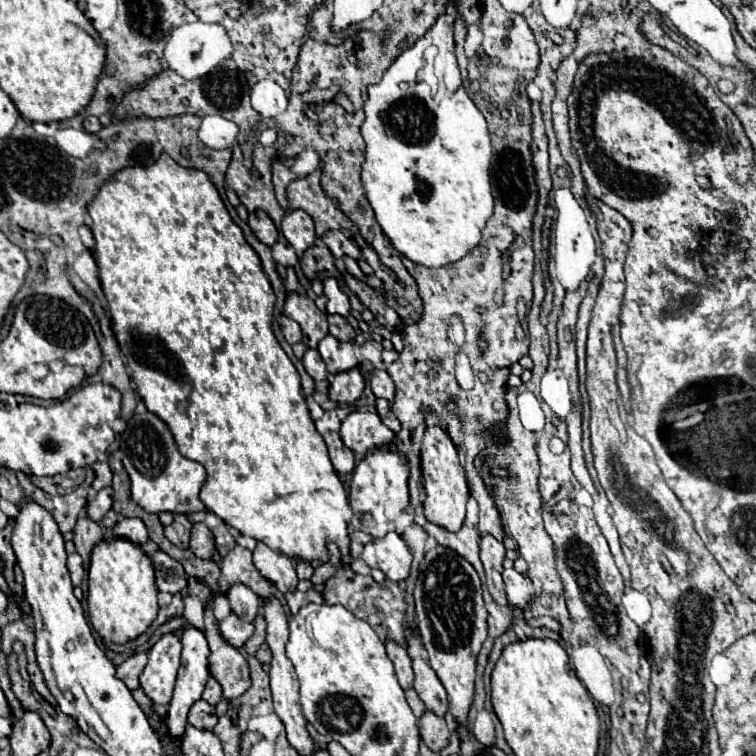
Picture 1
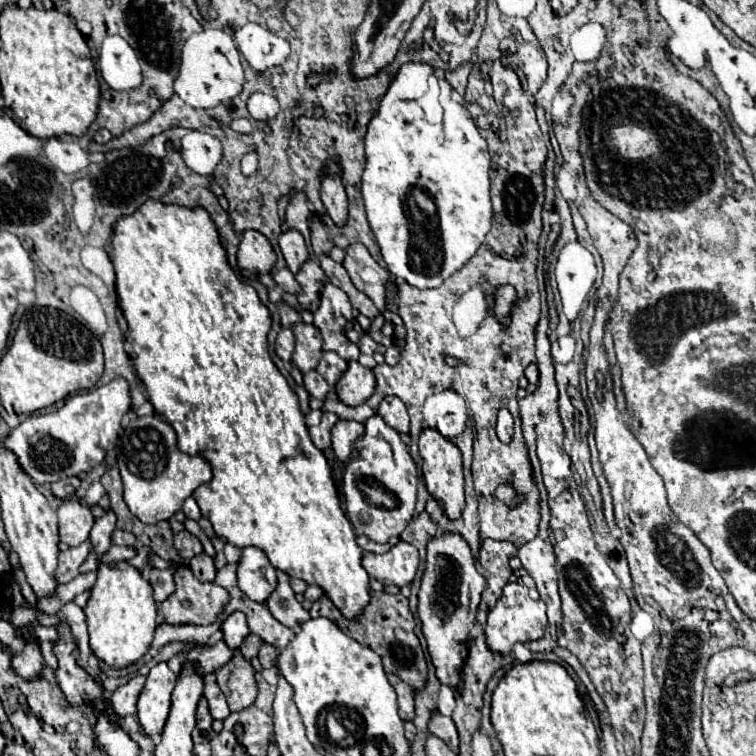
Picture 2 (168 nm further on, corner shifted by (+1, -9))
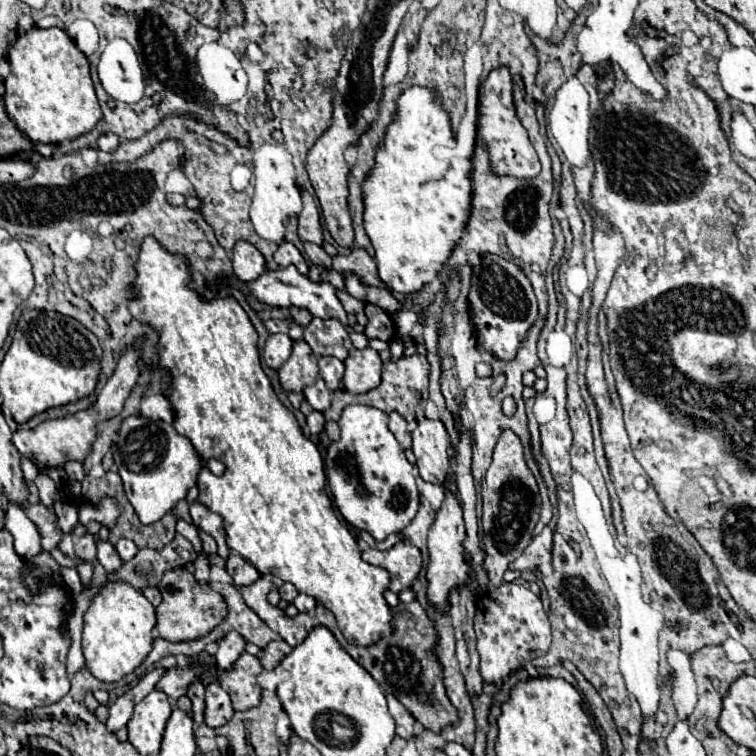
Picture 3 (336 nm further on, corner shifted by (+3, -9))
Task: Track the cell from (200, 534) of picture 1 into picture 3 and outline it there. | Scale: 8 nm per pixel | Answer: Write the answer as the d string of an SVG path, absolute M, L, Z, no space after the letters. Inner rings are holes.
M198 555L198 559L194 561L194 579L198 583L208 583L208 573L210 573L210 563L204 555Z

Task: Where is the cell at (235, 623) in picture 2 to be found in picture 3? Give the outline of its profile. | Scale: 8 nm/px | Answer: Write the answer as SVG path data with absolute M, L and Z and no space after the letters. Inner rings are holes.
M230 633L230 635L226 635L224 639L220 639L220 649L218 649L218 653L216 653L216 665L220 667L220 669L224 669L224 671L230 671L232 667L234 667L234 663L236 663L236 659L244 653L244 645L246 645L246 641L238 635L238 633Z

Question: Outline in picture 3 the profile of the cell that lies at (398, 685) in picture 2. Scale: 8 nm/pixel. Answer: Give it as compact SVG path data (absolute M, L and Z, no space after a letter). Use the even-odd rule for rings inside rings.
M388 699L388 711L396 721L396 735L402 739L412 739L414 737L414 717L398 703L398 699Z

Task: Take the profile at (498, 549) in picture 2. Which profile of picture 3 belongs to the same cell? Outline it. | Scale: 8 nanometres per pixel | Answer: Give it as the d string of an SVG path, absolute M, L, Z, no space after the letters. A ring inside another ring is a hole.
M504 429L492 455L492 463L486 471L486 477L482 481L482 499L484 499L484 509L482 509L482 531L484 531L484 569L488 571L490 577L490 589L498 587L504 581L504 573L508 565L528 547L532 541L532 531L538 523L540 517L540 493L536 479L526 465L524 453L522 453L522 441L520 437Z

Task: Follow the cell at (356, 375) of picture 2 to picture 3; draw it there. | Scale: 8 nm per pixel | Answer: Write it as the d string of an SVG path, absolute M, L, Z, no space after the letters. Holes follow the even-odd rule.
M350 349L348 357L344 361L346 373L344 373L344 387L352 393L366 393L380 383L382 375L382 361L376 349Z

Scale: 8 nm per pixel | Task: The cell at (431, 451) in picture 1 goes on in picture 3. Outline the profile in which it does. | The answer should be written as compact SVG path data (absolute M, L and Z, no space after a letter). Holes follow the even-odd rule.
M418 419L416 429L412 431L412 451L416 455L416 465L420 469L420 477L434 485L444 485L448 475L448 445L450 437L442 425L442 421Z

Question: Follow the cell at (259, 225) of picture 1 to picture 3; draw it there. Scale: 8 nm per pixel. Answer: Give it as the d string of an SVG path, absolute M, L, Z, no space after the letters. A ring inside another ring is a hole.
M236 243L234 245L234 275L242 281L258 279L266 271L266 263L262 253L250 243Z

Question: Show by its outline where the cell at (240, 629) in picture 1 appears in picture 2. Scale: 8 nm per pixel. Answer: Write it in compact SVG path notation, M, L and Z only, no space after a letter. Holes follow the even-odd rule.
M220 639L216 645L196 645L186 659L192 659L196 663L200 663L200 671L204 671L204 675L216 671L216 667L222 667L224 663L228 663L228 659L232 659L234 649L230 649L226 645L224 639Z

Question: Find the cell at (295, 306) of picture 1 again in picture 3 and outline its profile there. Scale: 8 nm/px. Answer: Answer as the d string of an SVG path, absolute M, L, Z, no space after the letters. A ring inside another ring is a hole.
M296 341L290 359L278 371L280 385L286 393L302 393L318 379L318 361L306 341Z

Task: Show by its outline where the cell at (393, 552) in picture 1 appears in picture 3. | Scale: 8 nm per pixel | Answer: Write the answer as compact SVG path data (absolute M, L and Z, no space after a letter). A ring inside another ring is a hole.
M408 541L396 543L390 551L366 549L362 551L362 559L370 565L384 567L390 573L390 591L394 593L408 589L422 569L420 549L410 545Z

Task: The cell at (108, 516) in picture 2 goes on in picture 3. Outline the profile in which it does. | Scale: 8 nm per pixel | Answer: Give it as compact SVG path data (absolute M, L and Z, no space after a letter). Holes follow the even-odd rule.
M98 541L96 543L98 547L98 563L108 571L108 573L114 573L122 567L122 559L120 555L116 553L114 545L110 545L108 541Z

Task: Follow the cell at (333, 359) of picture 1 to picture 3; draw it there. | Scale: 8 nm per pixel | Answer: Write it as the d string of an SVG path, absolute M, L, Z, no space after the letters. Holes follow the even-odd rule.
M322 357L318 365L320 365L320 377L326 381L326 387L330 391L340 389L340 381L344 375L344 363L334 357Z

